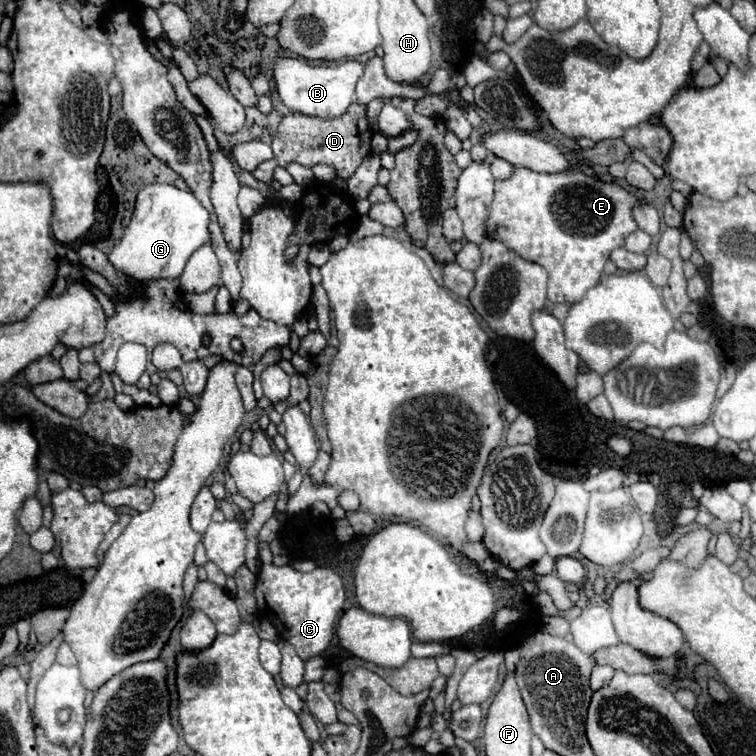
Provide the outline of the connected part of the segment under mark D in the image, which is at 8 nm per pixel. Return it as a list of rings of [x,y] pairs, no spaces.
[[[351,104],[349,110],[333,120],[323,120],[315,116],[303,116],[303,114],[287,114],[283,122],[279,124],[277,134],[273,136],[273,158],[263,162],[257,170],[253,170],[253,176],[261,182],[271,184],[275,168],[285,168],[291,162],[303,164],[303,166],[317,166],[317,164],[329,164],[337,170],[341,178],[349,178],[355,168],[361,164],[361,160],[369,154],[369,124],[365,118],[365,106]]]

